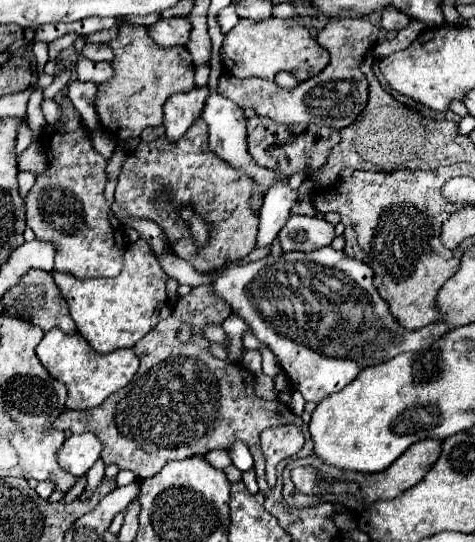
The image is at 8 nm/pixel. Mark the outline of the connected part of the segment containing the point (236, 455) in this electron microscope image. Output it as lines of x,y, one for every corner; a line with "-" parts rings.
237,442
233,444
231,448
227,448
231,460
233,460
233,466
237,466
241,472
253,468
253,456
249,452
249,448
243,444
243,442

